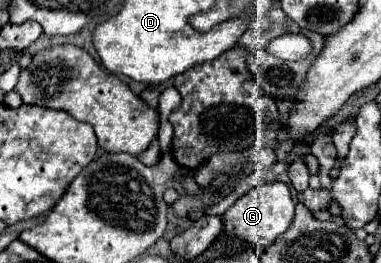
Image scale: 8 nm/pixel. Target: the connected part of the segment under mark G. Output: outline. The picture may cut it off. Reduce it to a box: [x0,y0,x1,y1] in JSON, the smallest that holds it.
[222,181,294,247]

